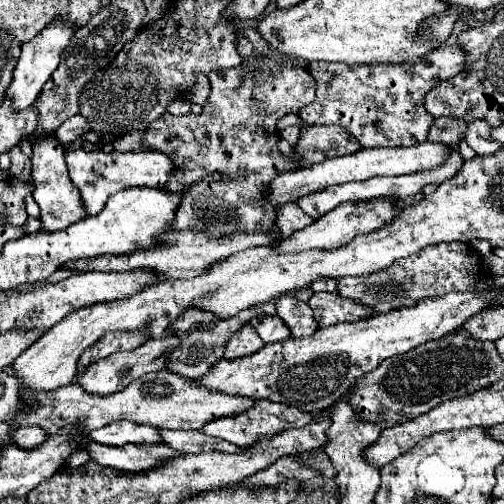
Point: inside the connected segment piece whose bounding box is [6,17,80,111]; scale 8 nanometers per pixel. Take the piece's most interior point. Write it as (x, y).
(39, 58)

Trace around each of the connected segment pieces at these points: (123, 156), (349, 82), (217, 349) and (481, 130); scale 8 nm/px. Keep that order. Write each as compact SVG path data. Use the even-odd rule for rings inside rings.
M84 149L76 151L66 151L66 163L70 171L72 183L78 187L82 205L86 215L96 215L102 211L104 203L108 201L110 195L130 189L130 187L162 187L168 181L170 171L174 169L172 161L158 151L142 151L142 153L104 153L104 151L94 151L88 153Z
M448 45L434 49L424 57L424 61L416 61L416 65L340 65L340 63L310 63L310 73L316 79L316 99L312 105L300 111L300 117L308 125L340 125L348 129L362 147L410 147L420 145L428 137L428 127L432 125L432 115L424 109L424 95L436 87L440 81L454 77L464 67L464 51L458 45Z
M268 301L268 303L264 303L264 305L256 305L256 307L252 307L250 311L242 311L242 313L238 313L238 315L230 317L230 319L222 319L222 321L214 323L214 327L210 327L210 323L216 321L216 317L214 317L212 313L204 313L204 311L200 311L200 309L188 309L182 317L178 317L176 325L172 325L172 329L178 333L176 337L180 339L180 347L174 349L172 355L168 355L166 369L170 369L172 373L178 373L178 375L182 375L182 377L188 377L188 379L192 379L192 377L196 379L196 377L206 375L208 369L210 369L210 365L216 363L216 361L224 355L224 347L226 347L230 335L232 335L234 331L238 331L244 323L248 323L252 317L262 317L262 315L276 315L276 305L274 305L274 301ZM196 321L200 321L206 329L196 333L196 329L194 329L194 323L196 323Z
M476 119L476 121L468 123L466 141L478 155L490 155L500 149L500 143L492 141L490 131L492 131L492 127L484 119Z

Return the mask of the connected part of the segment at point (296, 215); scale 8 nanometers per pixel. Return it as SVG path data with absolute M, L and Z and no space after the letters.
M288 203L284 207L280 207L278 211L278 219L276 219L276 225L282 233L282 237L290 237L292 233L312 225L312 219L294 203Z

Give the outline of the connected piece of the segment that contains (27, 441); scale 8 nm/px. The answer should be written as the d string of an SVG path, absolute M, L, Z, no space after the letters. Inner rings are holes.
M22 427L14 433L14 445L24 451L32 451L40 447L40 443L44 441L46 441L46 433L40 427Z

